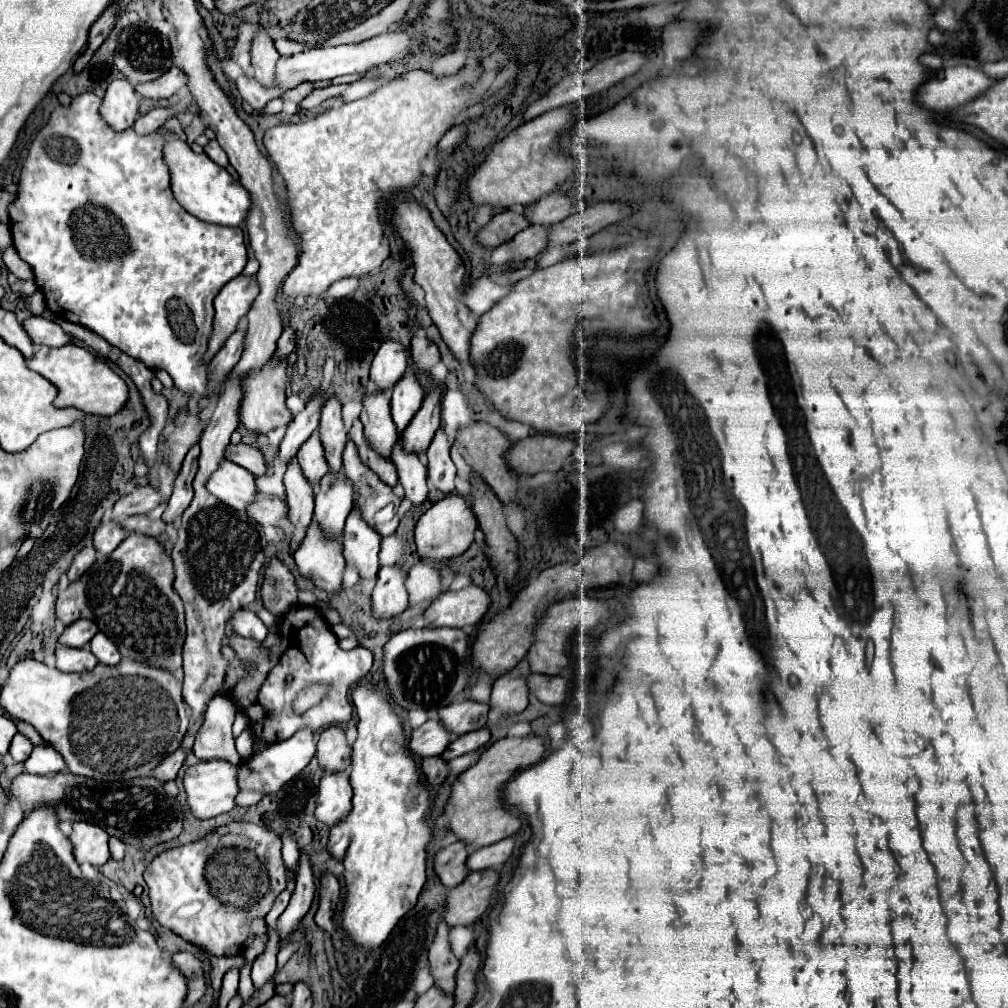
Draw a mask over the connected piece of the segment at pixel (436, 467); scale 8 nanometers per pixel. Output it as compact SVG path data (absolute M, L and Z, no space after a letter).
M442 428L436 432L426 456L428 456L428 480L434 484L434 488L444 494L454 492L456 466L450 458L450 440Z

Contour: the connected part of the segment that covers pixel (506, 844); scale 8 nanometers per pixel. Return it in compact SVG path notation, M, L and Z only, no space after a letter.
M504 838L500 842L496 842L494 846L484 846L484 848L478 848L474 850L466 864L468 864L468 870L488 870L488 868L498 868L502 866L510 854L512 854L512 848L514 848L514 840L512 838Z

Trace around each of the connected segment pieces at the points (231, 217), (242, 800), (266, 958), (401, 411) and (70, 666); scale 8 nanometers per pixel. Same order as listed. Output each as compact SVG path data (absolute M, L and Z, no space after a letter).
M160 128L158 134L164 136L166 144L164 144L164 162L170 170L170 188L174 198L178 200L178 204L190 212L192 216L210 222L210 224L222 224L222 226L240 226L248 214L248 192L236 182L232 180L232 176L216 166L204 152L202 154L194 154L192 148L180 140L172 130Z
M238 792L236 794L236 806L254 806L256 802L260 802L264 794L260 792Z
M266 926L266 928L268 928L266 948L252 964L252 982L256 988L260 988L276 972L276 954L280 950L280 938L274 934L274 930L270 926Z
M406 372L402 380L396 382L396 386L392 388L392 398L390 398L390 414L398 434L404 432L412 416L418 412L418 408L422 406L422 398L424 398L424 388L420 386L416 374Z
M56 646L56 668L62 672L88 672L94 670L96 658L90 652L90 646L84 648L64 648Z

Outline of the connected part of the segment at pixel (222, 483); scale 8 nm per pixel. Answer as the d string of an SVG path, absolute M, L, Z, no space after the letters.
M230 460L220 462L218 470L212 472L206 480L206 488L210 494L214 494L218 500L222 500L226 506L232 506L234 510L246 510L248 502L252 502L258 492L254 474Z

